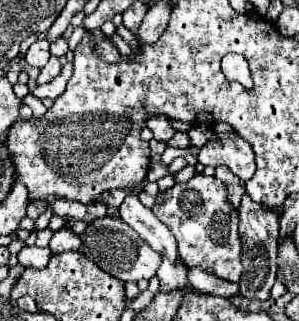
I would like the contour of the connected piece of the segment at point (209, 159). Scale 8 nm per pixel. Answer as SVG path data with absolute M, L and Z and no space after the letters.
M217 132L211 140L201 148L197 160L203 166L229 166L241 180L249 180L255 172L255 158L251 144L243 140L239 134L231 132Z

